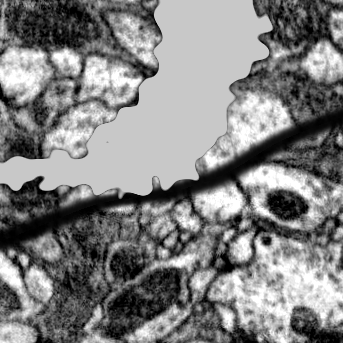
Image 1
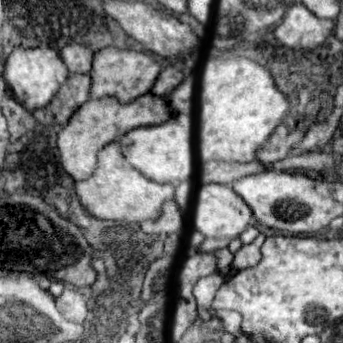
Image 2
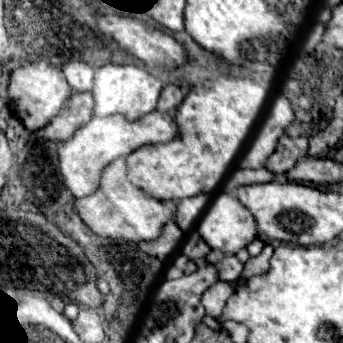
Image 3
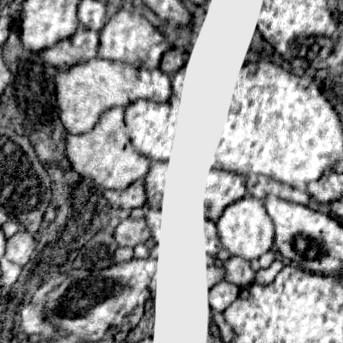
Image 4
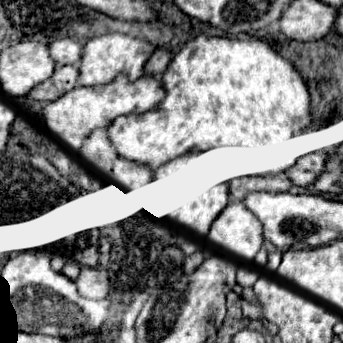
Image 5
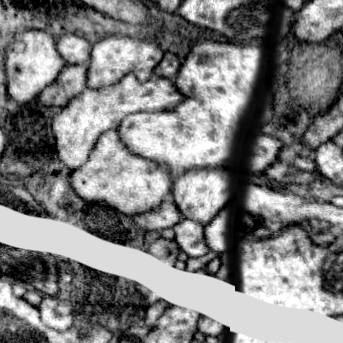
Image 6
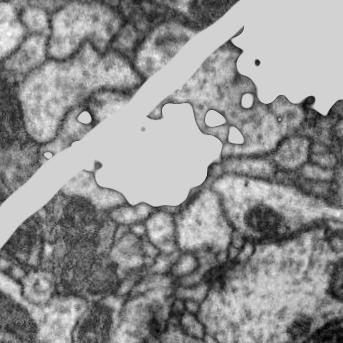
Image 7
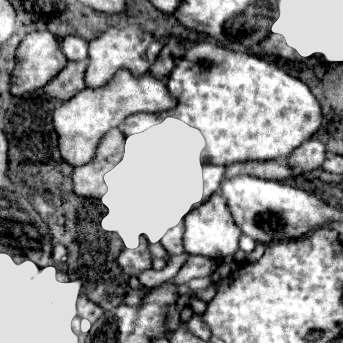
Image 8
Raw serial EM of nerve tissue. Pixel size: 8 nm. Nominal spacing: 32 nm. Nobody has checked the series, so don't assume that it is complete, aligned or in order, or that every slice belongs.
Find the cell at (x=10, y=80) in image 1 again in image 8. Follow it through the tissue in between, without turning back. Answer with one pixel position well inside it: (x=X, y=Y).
(x=39, y=59)

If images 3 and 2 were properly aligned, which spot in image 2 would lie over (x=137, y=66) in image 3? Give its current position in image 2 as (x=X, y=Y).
(x=139, y=47)

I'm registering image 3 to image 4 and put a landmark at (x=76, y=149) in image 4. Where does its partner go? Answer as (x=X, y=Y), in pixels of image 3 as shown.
(x=91, y=211)

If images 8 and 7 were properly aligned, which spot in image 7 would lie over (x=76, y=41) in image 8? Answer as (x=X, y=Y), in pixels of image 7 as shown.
(x=38, y=11)

